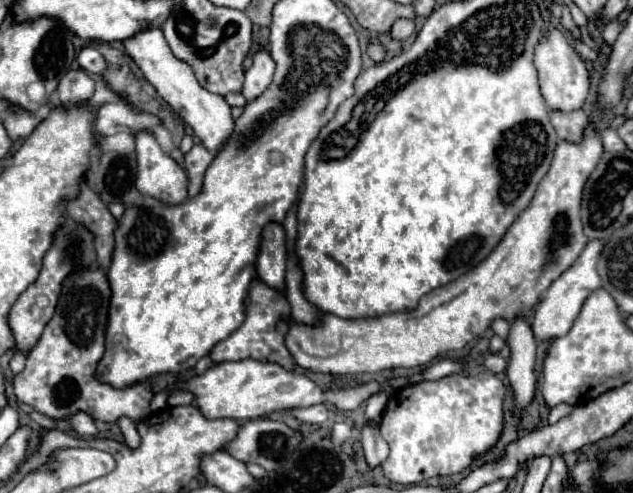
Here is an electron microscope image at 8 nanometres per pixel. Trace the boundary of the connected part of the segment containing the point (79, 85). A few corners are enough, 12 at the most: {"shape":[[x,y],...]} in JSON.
{"shape":[[82,69],[58,83],[64,107],[88,101],[94,81]]}

